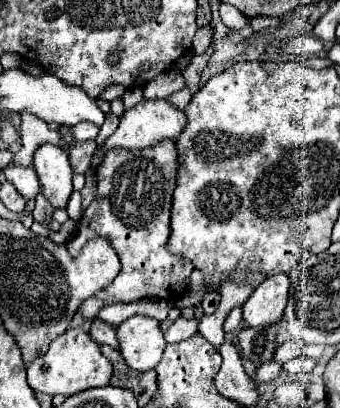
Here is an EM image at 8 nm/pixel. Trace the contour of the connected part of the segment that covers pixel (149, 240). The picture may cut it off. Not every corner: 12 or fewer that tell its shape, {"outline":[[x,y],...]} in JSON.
{"outline":[[172,140],[108,150],[66,246],[104,236],[122,268],[80,304],[174,302],[194,266],[168,250]]}

